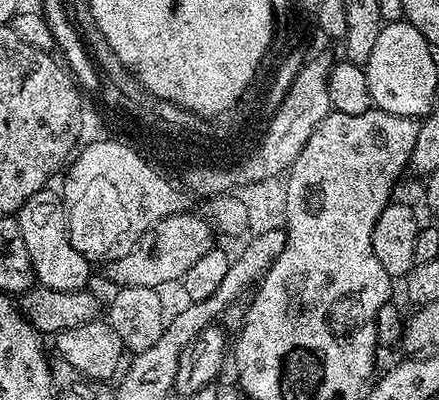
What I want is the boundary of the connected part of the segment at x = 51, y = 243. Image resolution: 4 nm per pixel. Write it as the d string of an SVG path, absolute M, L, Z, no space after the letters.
M47 188L36 192L18 211L16 217L20 235L24 238L34 277L37 285L46 286L49 290L72 292L85 290L90 278L92 262L74 249L69 239L69 224L66 218L66 206L63 197L57 189Z

